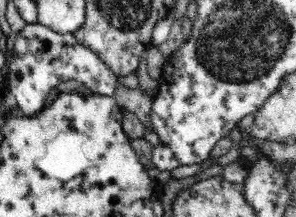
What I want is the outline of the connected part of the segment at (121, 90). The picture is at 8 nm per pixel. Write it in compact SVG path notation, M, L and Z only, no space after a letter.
M118 83L113 97L126 113L134 114L142 121L146 126L146 131L152 129L151 115L154 96L142 91L139 86L132 89L126 87L124 83Z

